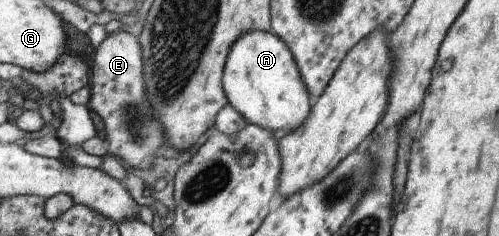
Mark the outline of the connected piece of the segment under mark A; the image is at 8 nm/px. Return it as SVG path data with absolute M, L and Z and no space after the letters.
M273 32L245 33L235 45L224 68L224 89L230 103L248 120L276 134L297 130L311 113L312 99L301 78L291 47Z

